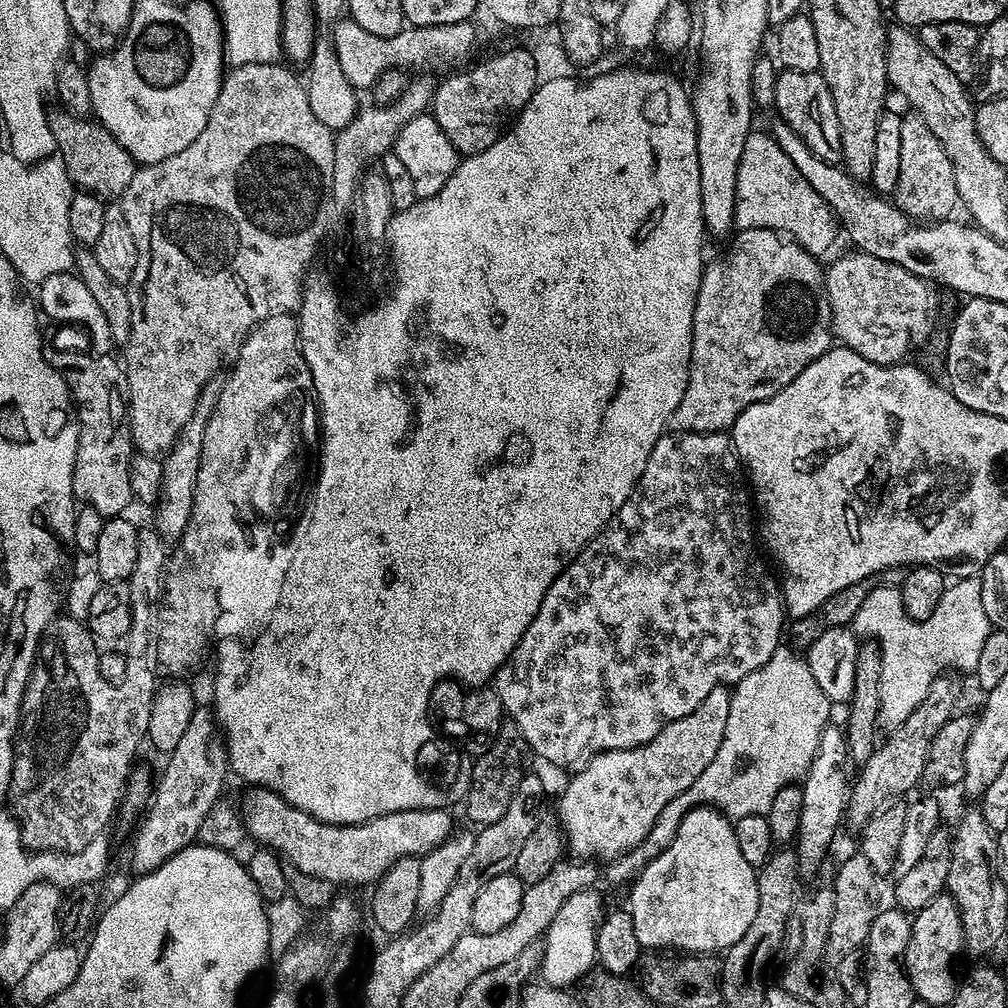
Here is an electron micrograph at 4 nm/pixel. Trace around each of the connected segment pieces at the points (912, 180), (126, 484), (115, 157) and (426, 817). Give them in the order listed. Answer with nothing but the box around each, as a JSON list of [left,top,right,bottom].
[[894,114,958,222],[47,351,134,518],[50,114,138,198],[238,786,454,886]]

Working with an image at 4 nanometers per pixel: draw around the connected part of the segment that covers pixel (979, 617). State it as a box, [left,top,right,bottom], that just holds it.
[850,578,990,730]

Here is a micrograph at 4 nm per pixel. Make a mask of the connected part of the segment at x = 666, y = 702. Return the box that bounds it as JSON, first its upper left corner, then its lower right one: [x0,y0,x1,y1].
[494,432,786,770]

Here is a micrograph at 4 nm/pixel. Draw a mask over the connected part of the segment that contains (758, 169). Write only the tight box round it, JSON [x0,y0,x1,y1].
[734,131,838,258]

